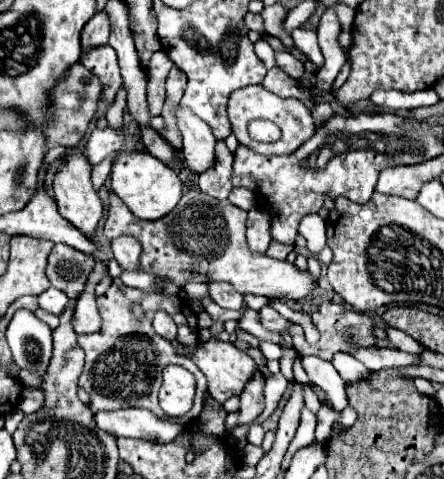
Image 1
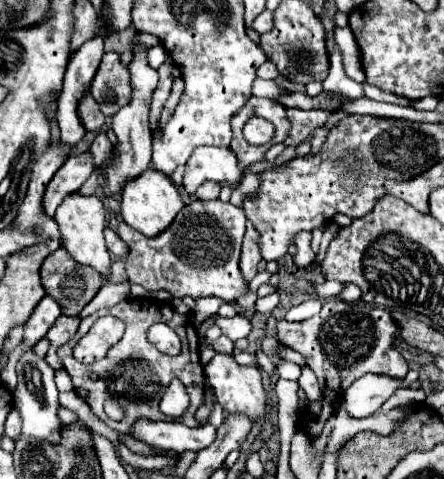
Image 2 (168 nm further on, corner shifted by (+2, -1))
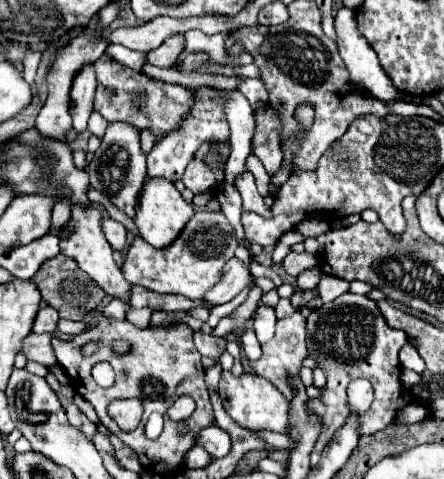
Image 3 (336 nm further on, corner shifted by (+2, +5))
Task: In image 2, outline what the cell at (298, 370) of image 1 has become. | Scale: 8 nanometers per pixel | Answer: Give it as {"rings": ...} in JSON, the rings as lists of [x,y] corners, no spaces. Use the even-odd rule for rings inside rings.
{"rings":[[[302,367],[302,375],[300,375],[300,379],[298,379],[298,385],[300,385],[300,389],[304,389],[304,393],[306,393],[306,397],[308,397],[310,401],[318,401],[318,399],[322,397],[320,383],[318,383],[316,375],[314,375],[308,367]]]}

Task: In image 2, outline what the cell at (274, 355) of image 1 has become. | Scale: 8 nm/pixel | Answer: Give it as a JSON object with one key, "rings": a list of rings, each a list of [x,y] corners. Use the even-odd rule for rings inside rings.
{"rings":[[[280,359],[278,365],[276,365],[276,369],[278,369],[278,375],[280,375],[282,379],[292,379],[292,381],[296,381],[296,379],[300,377],[300,367],[298,367],[296,363],[290,363],[290,361]]]}

